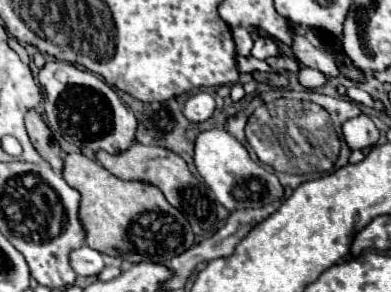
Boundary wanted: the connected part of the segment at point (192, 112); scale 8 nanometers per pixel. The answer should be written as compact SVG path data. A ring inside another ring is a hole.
M200 91L200 93L196 93L196 95L192 95L186 103L184 103L184 117L188 119L188 121L206 121L206 119L210 119L212 117L212 113L214 113L214 97L210 95L210 93L206 93L206 91Z

